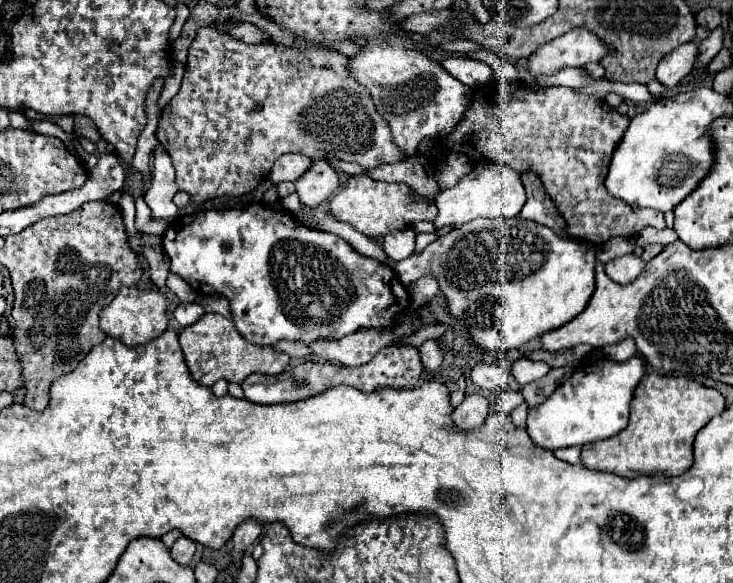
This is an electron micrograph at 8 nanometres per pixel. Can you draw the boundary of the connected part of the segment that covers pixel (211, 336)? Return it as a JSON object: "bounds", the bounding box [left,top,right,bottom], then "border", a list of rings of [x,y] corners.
{"bounds":[179,314,289,386],"border":[[[203,314],[195,324],[187,326],[179,334],[179,342],[185,354],[185,362],[189,366],[191,378],[197,384],[213,386],[217,380],[227,380],[241,384],[249,374],[281,374],[289,362],[289,356],[277,352],[269,346],[257,346],[247,342],[235,328],[231,320],[225,320],[221,314]]]}

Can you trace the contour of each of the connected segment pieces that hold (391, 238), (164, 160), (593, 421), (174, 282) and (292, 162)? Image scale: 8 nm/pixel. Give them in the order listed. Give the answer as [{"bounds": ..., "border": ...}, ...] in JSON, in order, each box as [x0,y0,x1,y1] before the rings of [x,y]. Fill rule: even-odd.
[{"bounds":[383,228,415,260],"border":[[[411,228],[395,232],[395,234],[387,234],[387,238],[383,238],[383,250],[393,260],[411,256],[415,250],[413,246],[415,246],[415,232]]]},{"bounds":[143,146,179,222],"border":[[[157,146],[153,154],[155,154],[155,162],[153,162],[151,184],[143,198],[151,208],[151,214],[155,220],[171,222],[179,216],[179,208],[173,204],[173,196],[177,194],[175,168],[171,164],[169,154],[161,146]]]},{"bounds":[527,354,647,450],"border":[[[641,354],[631,356],[625,362],[603,358],[595,362],[595,366],[585,366],[583,370],[575,370],[559,388],[543,402],[529,410],[527,418],[527,434],[535,444],[547,450],[567,448],[567,446],[583,446],[589,442],[605,440],[619,434],[629,422],[629,402],[633,398],[633,390],[647,374],[647,364]],[[595,368],[597,370],[591,370]],[[575,374],[579,378],[575,378]]]},{"bounds":[167,274,195,302],"border":[[[169,274],[169,278],[167,278],[167,286],[177,294],[177,298],[181,300],[181,302],[195,302],[195,290],[185,282],[185,280],[181,280],[177,274]]]},{"bounds":[269,154,311,184],"border":[[[283,154],[275,162],[275,166],[273,166],[271,174],[269,174],[269,180],[273,184],[279,184],[283,180],[295,182],[309,168],[309,164],[311,164],[311,160],[307,156],[303,156],[303,154]]]}]

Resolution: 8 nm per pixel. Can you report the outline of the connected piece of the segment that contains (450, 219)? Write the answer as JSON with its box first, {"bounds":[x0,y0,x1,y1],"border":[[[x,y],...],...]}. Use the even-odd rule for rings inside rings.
{"bounds":[435,162,525,228],"border":[[[481,162],[469,174],[465,174],[453,188],[443,190],[435,200],[439,214],[435,218],[435,228],[461,226],[475,218],[515,218],[525,204],[525,190],[521,176],[507,164],[501,162]]]}

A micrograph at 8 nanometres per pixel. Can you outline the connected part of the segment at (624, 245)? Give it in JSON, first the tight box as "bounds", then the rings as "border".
{"bounds":[597,238,635,262],"border":[[[611,238],[609,242],[605,242],[603,246],[599,246],[597,250],[597,258],[601,262],[609,262],[613,258],[631,254],[635,248],[635,240],[633,238]]]}

